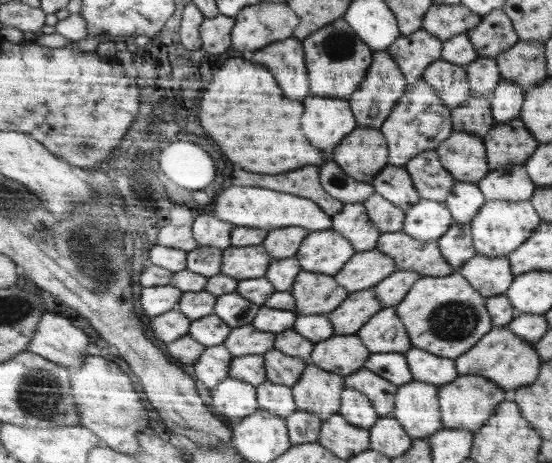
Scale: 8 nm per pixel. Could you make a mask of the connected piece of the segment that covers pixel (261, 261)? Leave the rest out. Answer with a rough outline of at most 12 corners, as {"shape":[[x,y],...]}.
{"shape":[[260,245],[226,248],[220,273],[244,280],[266,276]]}

